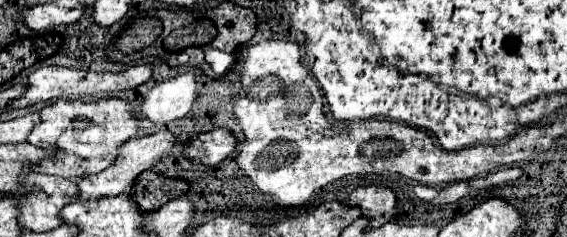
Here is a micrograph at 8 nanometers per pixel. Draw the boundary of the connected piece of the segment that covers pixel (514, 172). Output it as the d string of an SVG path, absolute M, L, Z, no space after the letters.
M508 167L496 173L490 173L486 178L492 186L497 186L512 180L516 180L523 174L522 169L518 167Z

